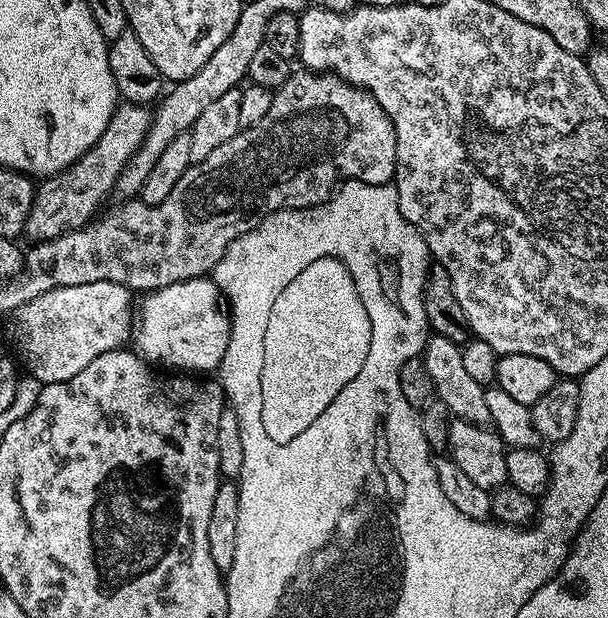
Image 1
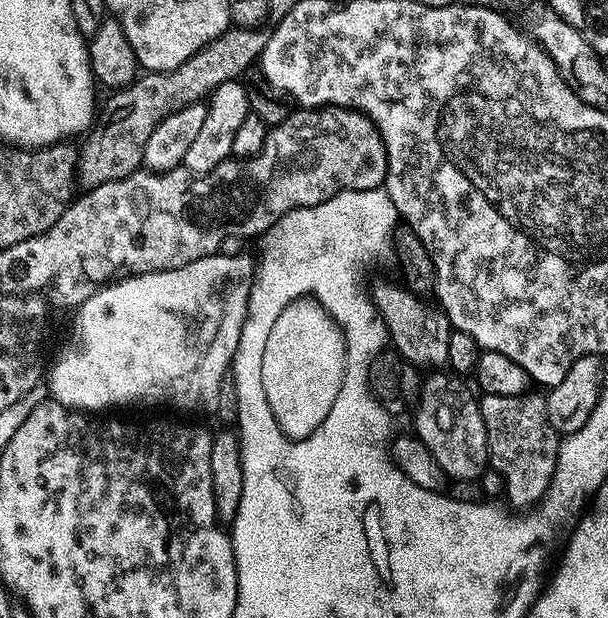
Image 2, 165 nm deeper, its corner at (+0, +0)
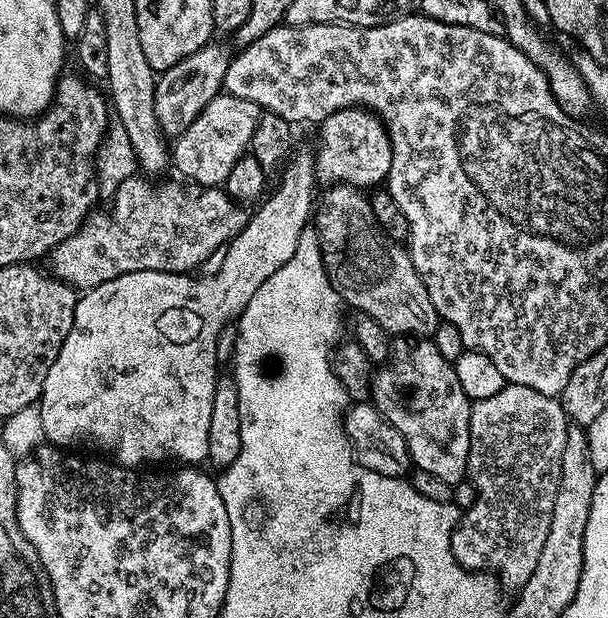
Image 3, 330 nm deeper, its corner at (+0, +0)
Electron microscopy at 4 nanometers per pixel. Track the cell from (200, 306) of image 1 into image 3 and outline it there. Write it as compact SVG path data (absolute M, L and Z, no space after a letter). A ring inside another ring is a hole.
M297 151L287 161L286 167L283 169L284 177L281 178L276 193L256 213L254 211L251 213L248 224L227 245L226 251L219 257L219 260L221 259L220 269L213 276L138 270L130 274L122 274L110 282L102 282L96 288L89 288L77 299L70 334L66 334L66 342L62 342L62 350L58 350L58 358L54 358L54 366L50 366L50 374L46 374L44 389L38 401L42 410L44 440L47 443L53 446L65 446L64 444L84 444L88 439L92 439L98 447L105 448L109 452L107 455L115 463L134 469L139 469L141 466L159 465L156 464L159 460L176 460L172 462L180 466L200 466L208 460L210 414L214 411L214 386L218 375L216 347L219 335L222 334L225 327L233 323L234 318L239 317L240 313L244 311L250 298L254 298L258 286L262 286L262 282L266 282L266 278L276 274L282 266L286 266L286 262L290 262L290 258L294 258L298 238L309 227L314 216L314 197L317 195L316 188L318 189L316 158L311 151L299 152Z

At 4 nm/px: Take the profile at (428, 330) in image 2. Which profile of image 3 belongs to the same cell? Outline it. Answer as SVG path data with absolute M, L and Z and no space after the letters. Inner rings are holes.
M334 184L325 192L328 193L319 197L314 208L314 231L320 240L328 277L341 301L378 322L393 337L432 337L442 321L418 270L414 270L407 247L391 240L384 228L378 226L372 201L361 189Z

